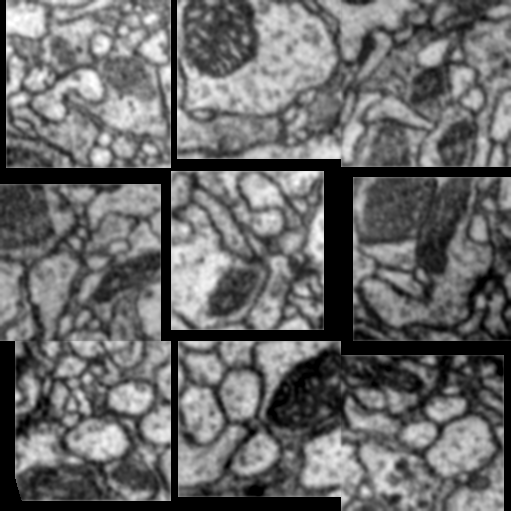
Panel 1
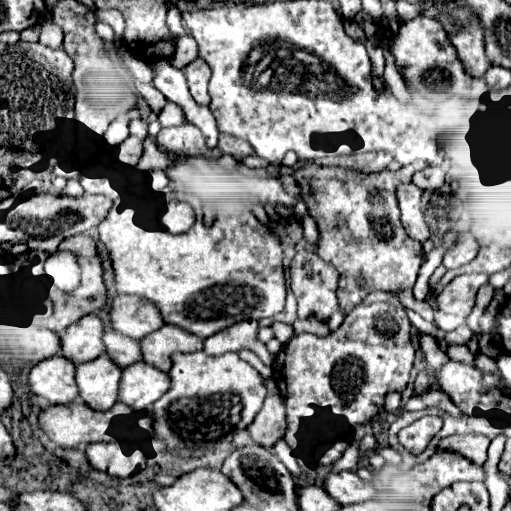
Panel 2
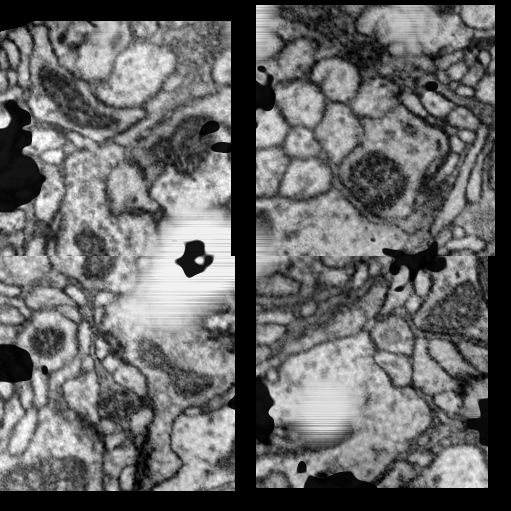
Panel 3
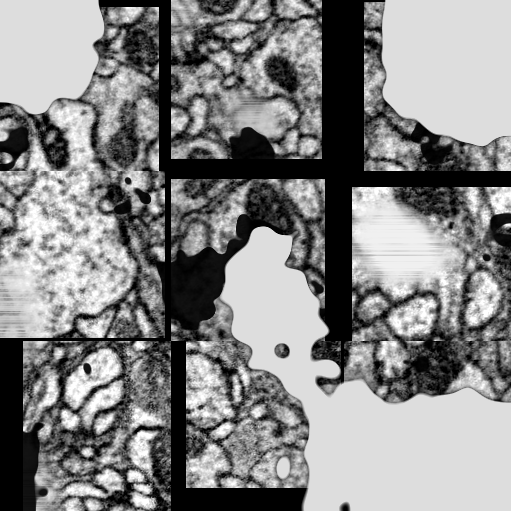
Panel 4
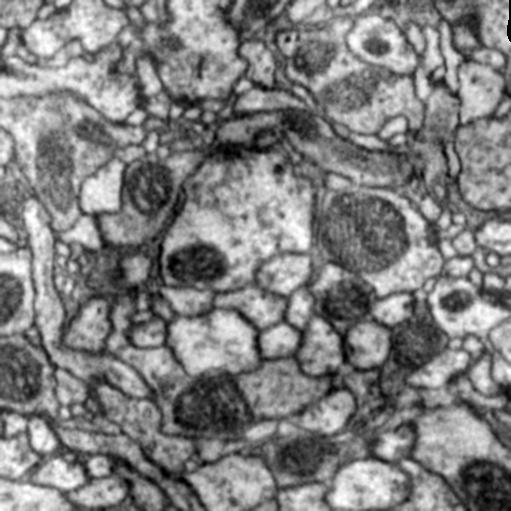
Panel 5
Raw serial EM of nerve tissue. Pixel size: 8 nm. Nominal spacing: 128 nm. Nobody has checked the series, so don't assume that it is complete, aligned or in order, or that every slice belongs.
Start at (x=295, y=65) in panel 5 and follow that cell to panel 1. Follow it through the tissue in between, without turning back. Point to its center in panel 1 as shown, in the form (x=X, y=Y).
(x=75, y=135)

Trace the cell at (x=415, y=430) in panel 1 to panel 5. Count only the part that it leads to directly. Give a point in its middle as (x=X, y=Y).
(x=102, y=495)

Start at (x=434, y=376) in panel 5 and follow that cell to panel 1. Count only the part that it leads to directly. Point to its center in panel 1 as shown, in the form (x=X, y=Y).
(x=93, y=439)

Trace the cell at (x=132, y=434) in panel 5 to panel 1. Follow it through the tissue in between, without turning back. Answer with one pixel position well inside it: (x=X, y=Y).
(x=456, y=267)

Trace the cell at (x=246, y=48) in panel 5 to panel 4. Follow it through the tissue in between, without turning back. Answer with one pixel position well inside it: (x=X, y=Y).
(x=95, y=329)

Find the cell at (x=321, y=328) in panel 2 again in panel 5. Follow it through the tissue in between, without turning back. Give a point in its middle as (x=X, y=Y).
(x=223, y=407)

